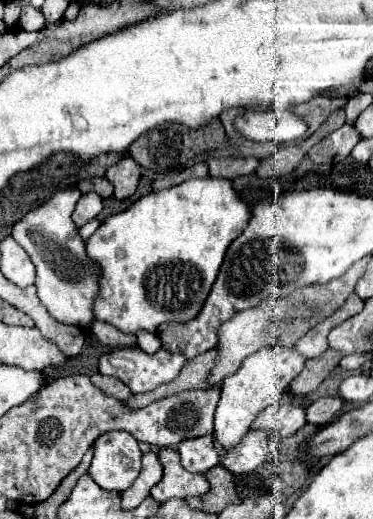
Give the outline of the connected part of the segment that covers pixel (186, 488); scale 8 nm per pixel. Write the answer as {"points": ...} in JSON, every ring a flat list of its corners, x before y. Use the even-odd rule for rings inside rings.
{"points":[[174,448,158,450,160,464,164,468,162,480,150,490,150,496,158,502,166,502,170,498,186,498,186,496,202,496,210,484,202,474,192,474,182,468,180,454]]}

